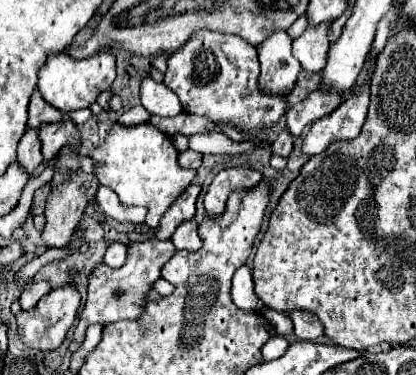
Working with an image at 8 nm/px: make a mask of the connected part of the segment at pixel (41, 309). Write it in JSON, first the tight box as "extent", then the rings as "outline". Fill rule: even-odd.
{"extent":[17,281,81,351],"outline":[[[65,281],[61,287],[53,289],[49,295],[43,295],[41,301],[31,309],[31,311],[21,311],[17,315],[17,325],[19,325],[19,337],[23,339],[25,345],[41,351],[51,351],[61,345],[65,339],[65,333],[73,325],[77,317],[77,309],[81,305],[81,295],[75,287],[75,281]]]}

